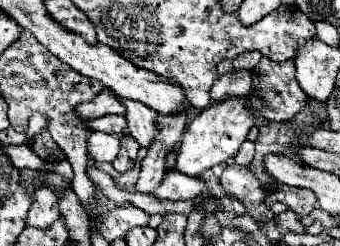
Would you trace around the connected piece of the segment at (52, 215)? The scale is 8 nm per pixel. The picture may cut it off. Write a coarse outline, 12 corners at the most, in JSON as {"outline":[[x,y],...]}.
{"outline":[[54,189],[34,191],[26,225],[48,229],[60,215]]}

